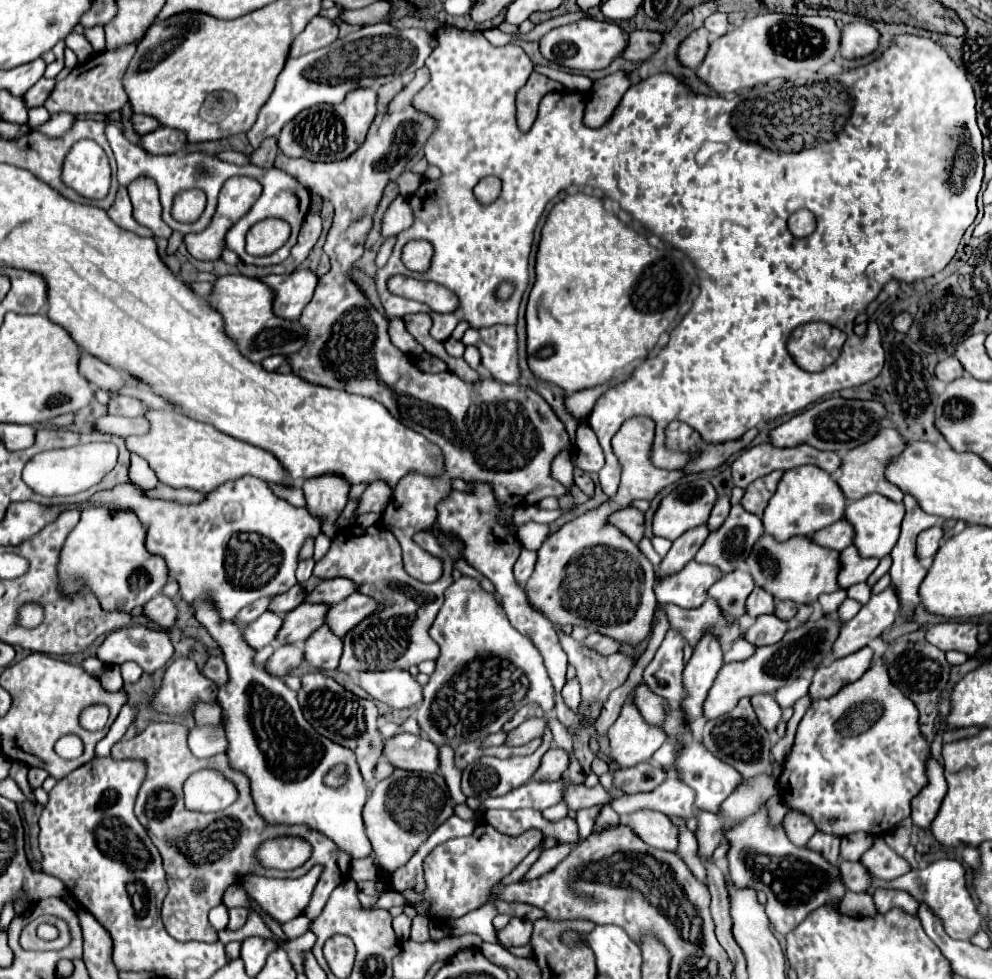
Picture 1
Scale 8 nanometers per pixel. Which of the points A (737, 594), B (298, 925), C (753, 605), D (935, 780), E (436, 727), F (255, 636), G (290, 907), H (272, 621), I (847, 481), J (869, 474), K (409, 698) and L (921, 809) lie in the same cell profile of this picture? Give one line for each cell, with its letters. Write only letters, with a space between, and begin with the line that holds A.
A
B
C
D L
E
F H
G
I J
K

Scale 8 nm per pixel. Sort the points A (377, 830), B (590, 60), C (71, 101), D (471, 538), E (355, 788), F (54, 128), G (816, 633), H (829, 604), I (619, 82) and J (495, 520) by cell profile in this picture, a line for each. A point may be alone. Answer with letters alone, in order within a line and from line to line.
A
B
C
D J
E
F
G
H
I

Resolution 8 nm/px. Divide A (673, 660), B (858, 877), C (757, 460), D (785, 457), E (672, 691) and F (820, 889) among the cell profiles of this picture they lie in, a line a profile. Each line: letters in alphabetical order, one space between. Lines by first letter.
A E
B
C D
F

